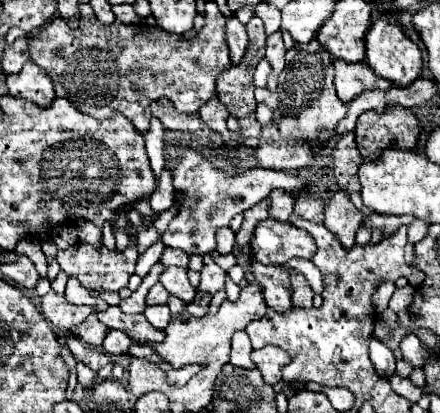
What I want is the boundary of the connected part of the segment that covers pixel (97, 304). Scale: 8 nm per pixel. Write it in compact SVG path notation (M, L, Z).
M68 278L68 286L66 286L64 296L66 296L66 300L68 300L70 304L86 304L86 306L94 306L96 310L108 308L108 304L106 304L102 298L92 296L90 290L86 290L76 278Z

